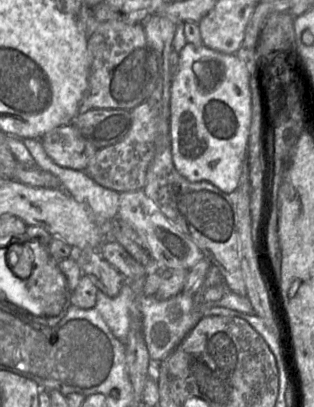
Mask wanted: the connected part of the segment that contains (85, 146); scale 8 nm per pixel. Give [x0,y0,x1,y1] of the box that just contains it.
[39,125,98,171]

